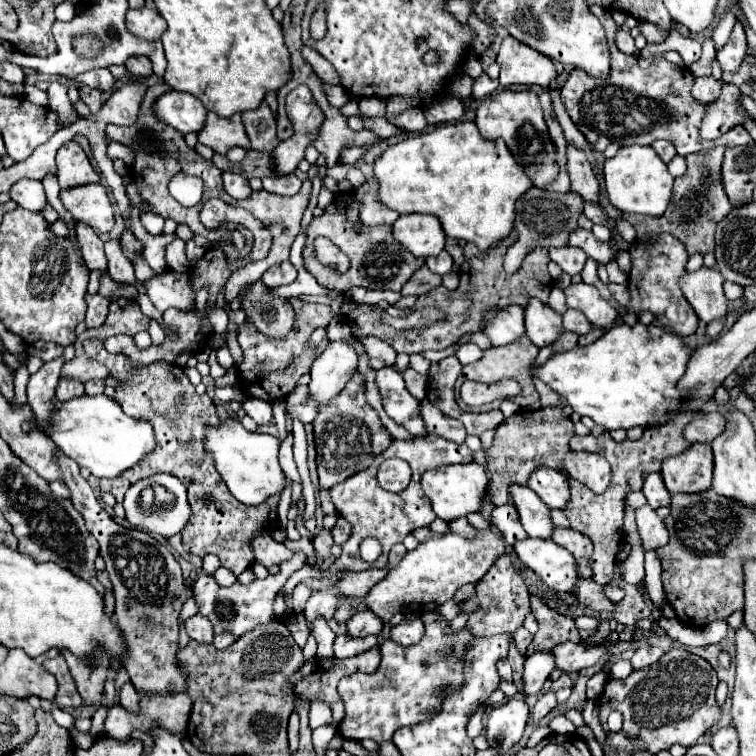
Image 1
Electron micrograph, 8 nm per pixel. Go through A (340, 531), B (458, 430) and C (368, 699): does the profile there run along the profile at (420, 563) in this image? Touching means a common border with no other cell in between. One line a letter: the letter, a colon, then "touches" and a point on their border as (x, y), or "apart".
A: apart
B: apart
C: touches (427, 610)

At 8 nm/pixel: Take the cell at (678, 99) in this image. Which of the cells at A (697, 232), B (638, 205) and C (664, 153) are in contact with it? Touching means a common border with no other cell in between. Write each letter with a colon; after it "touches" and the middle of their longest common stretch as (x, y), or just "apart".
A: touches (706, 149)
B: touches (637, 144)
C: touches (668, 141)

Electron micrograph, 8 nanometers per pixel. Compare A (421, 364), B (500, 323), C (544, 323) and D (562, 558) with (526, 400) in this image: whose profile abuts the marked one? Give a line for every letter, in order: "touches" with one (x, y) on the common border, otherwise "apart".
A: apart
B: touches (510, 342)
C: touches (532, 341)
D: apart

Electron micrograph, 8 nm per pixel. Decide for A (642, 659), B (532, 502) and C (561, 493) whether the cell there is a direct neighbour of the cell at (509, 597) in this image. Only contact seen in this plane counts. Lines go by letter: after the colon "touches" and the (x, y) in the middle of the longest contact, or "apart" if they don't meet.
A: apart
B: apart
C: apart

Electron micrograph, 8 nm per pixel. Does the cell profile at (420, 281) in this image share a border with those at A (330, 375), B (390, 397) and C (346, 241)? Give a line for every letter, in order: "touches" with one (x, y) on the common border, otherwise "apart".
A: apart
B: apart
C: touches (412, 276)

